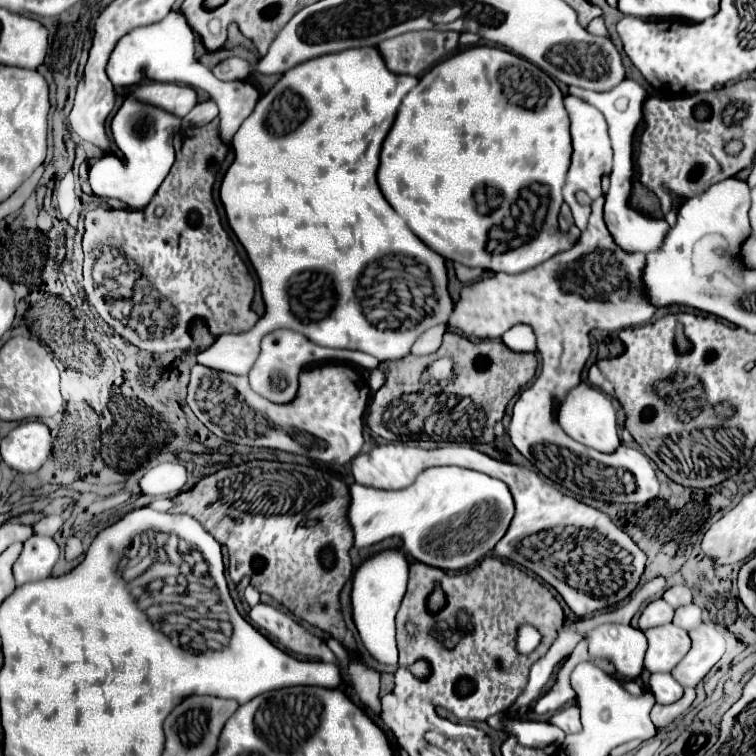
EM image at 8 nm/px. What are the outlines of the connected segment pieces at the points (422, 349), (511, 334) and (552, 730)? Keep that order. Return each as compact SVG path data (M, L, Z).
M437 325L429 331L425 331L417 341L415 345L411 347L411 353L409 355L429 355L429 353L435 353L441 345L441 337L445 333L445 325Z
M515 325L501 339L511 351L521 351L521 353L535 351L535 335L529 325Z
M507 719L503 725L505 733L515 735L519 743L527 747L547 747L555 743L557 747L563 743L565 733L551 725L551 723L541 723L541 721L517 721L517 719Z

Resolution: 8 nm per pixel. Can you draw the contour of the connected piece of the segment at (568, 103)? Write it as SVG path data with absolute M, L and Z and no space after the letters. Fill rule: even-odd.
M567 95L563 99L563 103L565 103L565 109L567 109L569 119L571 119L571 139L573 139L573 157L571 157L571 165L569 165L569 171L567 171L563 195L565 195L565 203L571 207L575 225L583 231L587 227L591 207L581 205L575 195L579 191L583 191L583 193L589 195L591 201L595 201L597 197L607 193L609 173L611 173L611 165L613 165L613 151L611 151L611 141L609 141L609 135L607 135L605 117L593 105L587 105L573 95Z

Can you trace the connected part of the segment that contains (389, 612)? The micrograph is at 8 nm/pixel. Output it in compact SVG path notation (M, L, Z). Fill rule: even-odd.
M383 551L367 559L352 575L351 605L352 618L358 630L363 647L377 663L395 665L397 645L395 645L395 613L401 605L407 587L409 561L403 551Z

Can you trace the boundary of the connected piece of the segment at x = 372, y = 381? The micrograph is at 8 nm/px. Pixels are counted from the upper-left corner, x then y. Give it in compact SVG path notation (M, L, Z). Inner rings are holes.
M379 363L375 369L369 371L369 387L371 387L373 391L379 391L379 389L383 387L383 383L385 383L385 369L383 369L381 363Z

